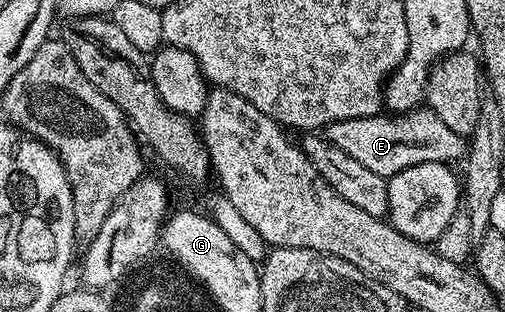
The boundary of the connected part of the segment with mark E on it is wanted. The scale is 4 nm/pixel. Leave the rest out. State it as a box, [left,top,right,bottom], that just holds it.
[322,107,466,179]

